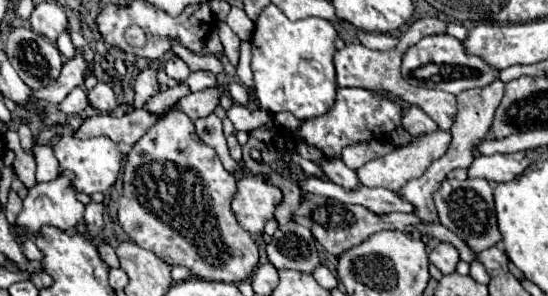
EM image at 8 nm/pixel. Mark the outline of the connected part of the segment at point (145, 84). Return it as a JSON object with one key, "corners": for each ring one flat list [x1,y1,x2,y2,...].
{"corners":[[148,67,144,71,140,71,140,75,136,77,136,95,134,95,134,107,140,109,148,97,156,95,158,91,158,71,154,67]]}

